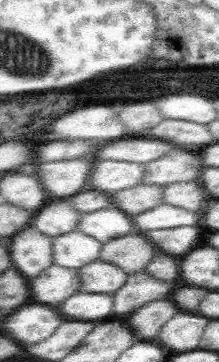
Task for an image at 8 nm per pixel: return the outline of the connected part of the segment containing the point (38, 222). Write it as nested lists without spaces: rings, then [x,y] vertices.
[[[66,200],[47,204],[33,220],[35,230],[51,238],[66,234],[78,226],[80,214]]]

